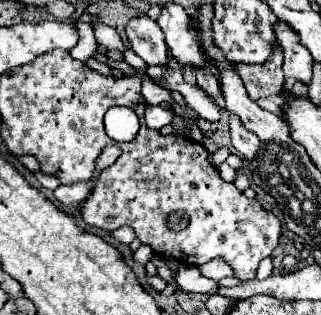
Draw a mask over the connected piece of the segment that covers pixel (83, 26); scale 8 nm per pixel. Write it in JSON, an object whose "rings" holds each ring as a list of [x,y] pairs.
{"rings":[[[76,21],[76,31],[78,31],[78,43],[70,49],[70,55],[76,59],[76,61],[86,61],[94,55],[98,43],[94,39],[94,31],[90,27],[90,23],[86,21]]]}

